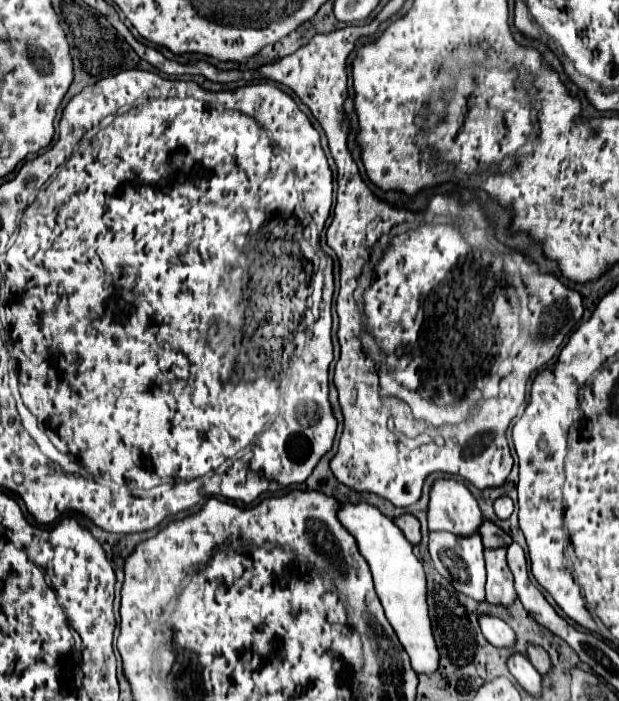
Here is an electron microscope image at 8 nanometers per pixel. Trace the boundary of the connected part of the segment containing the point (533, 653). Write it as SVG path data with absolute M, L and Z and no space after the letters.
M528 644L526 656L528 656L528 660L532 662L532 666L534 666L540 674L546 674L546 672L550 670L550 658L548 658L546 650L540 648L538 644Z

